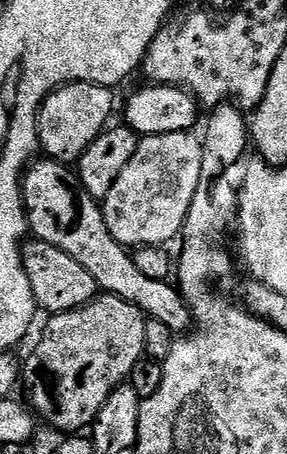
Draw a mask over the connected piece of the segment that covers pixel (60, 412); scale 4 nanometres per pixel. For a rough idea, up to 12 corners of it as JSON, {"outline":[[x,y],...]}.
{"outline":[[100,294],[49,315],[32,411],[76,434],[145,359],[146,317]]}

